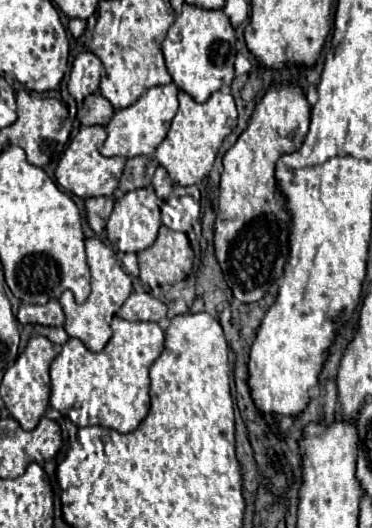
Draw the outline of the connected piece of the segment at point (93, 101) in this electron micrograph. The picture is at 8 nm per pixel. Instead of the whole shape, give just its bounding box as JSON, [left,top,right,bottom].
[77,92,115,126]

